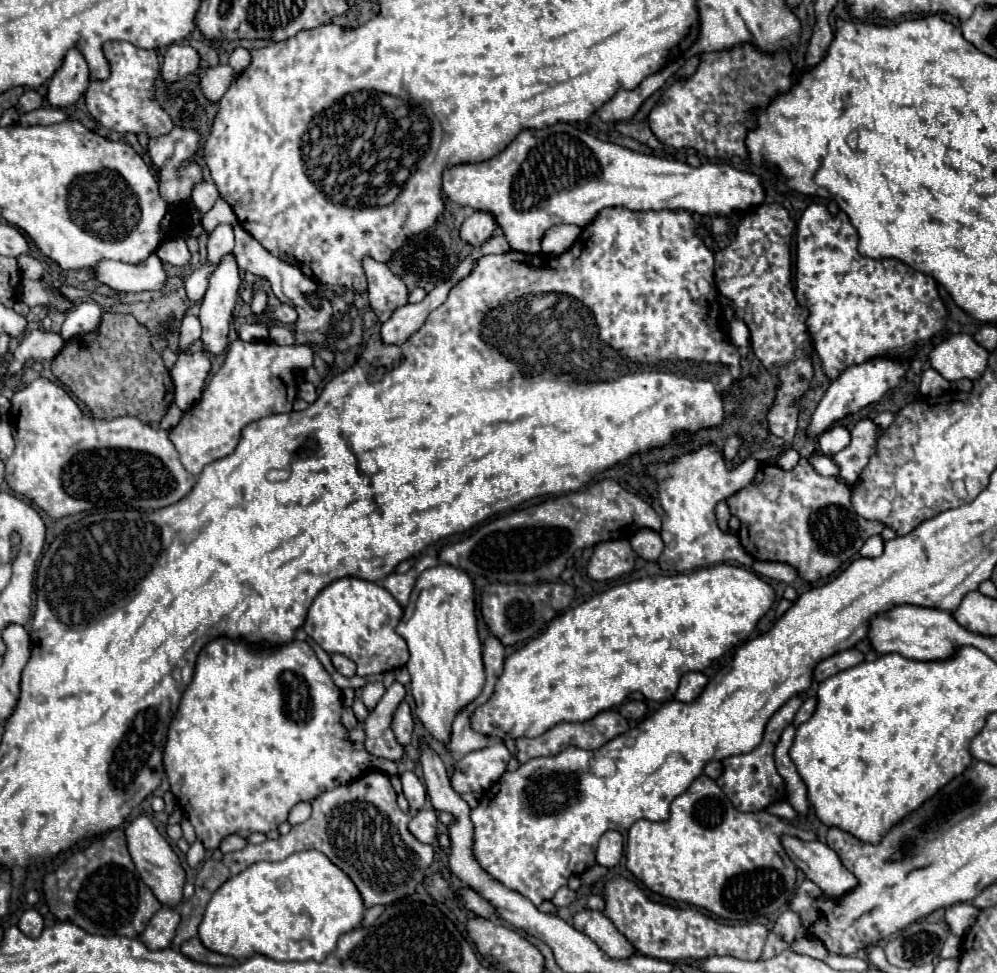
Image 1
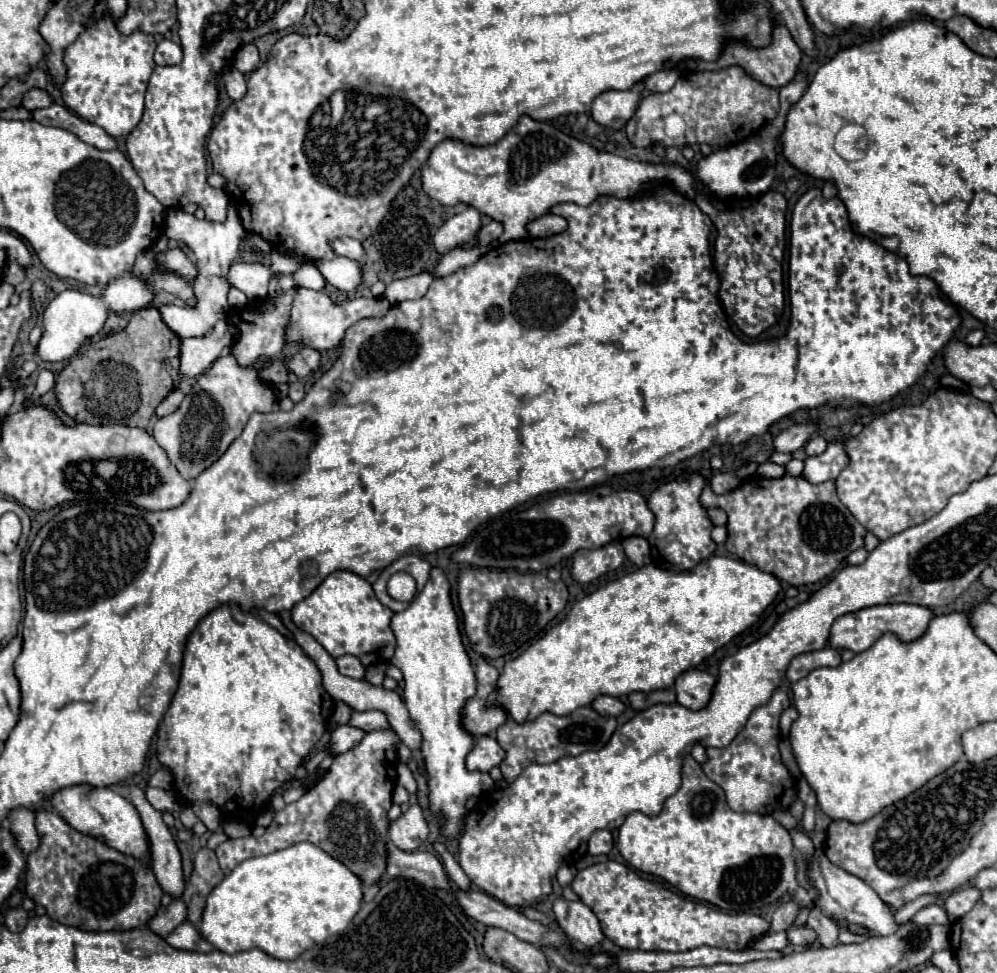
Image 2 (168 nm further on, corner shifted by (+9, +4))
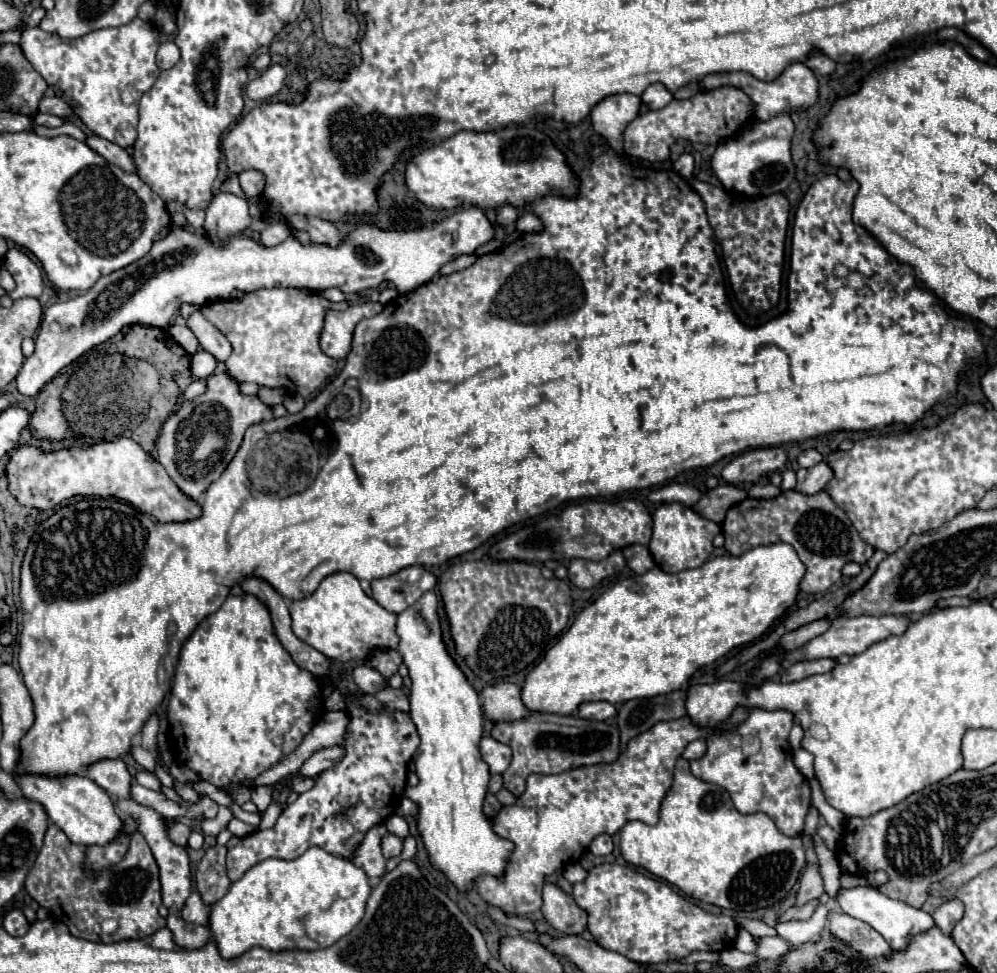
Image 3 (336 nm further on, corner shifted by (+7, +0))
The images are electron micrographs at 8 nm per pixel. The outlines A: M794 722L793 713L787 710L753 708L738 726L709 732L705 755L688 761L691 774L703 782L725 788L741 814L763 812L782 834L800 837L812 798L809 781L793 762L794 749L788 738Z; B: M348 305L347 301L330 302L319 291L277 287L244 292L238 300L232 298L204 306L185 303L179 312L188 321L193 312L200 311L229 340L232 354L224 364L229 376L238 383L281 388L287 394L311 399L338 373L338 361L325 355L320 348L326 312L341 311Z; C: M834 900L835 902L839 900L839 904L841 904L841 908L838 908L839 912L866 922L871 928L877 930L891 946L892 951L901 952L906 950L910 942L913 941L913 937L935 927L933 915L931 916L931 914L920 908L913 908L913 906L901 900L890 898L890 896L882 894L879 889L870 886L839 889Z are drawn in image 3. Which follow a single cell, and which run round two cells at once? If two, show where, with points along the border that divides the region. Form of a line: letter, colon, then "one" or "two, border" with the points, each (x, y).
A: one
B: one
C: one

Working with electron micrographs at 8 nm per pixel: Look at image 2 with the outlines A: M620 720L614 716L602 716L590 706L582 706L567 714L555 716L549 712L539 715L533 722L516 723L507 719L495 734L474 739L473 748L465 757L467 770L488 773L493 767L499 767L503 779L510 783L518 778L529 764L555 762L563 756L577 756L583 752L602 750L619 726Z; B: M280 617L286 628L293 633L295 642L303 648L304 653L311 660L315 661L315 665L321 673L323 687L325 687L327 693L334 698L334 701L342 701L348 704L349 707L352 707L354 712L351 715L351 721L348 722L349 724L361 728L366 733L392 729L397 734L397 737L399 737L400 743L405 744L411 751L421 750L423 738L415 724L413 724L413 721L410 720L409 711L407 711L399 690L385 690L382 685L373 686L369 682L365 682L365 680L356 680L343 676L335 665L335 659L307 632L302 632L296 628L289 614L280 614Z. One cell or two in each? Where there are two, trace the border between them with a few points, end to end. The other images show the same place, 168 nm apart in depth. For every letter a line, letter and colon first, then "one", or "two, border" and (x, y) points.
A: two, border (494, 734), (496, 741), (505, 753), (498, 766)
B: two, border (354, 711), (379, 709), (386, 716), (391, 728)

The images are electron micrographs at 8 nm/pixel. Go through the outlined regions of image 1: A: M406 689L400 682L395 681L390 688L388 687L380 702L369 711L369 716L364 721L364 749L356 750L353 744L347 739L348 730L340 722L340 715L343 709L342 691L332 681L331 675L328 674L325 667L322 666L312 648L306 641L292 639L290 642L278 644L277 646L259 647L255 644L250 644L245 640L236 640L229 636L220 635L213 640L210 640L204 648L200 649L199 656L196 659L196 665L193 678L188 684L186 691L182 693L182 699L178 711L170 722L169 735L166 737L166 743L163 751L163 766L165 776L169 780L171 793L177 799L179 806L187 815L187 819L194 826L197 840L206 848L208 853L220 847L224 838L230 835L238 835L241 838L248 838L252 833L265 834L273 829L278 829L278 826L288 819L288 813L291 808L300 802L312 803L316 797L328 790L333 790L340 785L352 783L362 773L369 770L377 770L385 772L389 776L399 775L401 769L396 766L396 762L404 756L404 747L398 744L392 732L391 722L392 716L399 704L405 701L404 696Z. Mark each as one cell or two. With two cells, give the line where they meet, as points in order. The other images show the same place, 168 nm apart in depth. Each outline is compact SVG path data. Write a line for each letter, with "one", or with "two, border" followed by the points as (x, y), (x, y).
A: two, border (363, 749), (378, 757), (390, 759), (395, 763)

